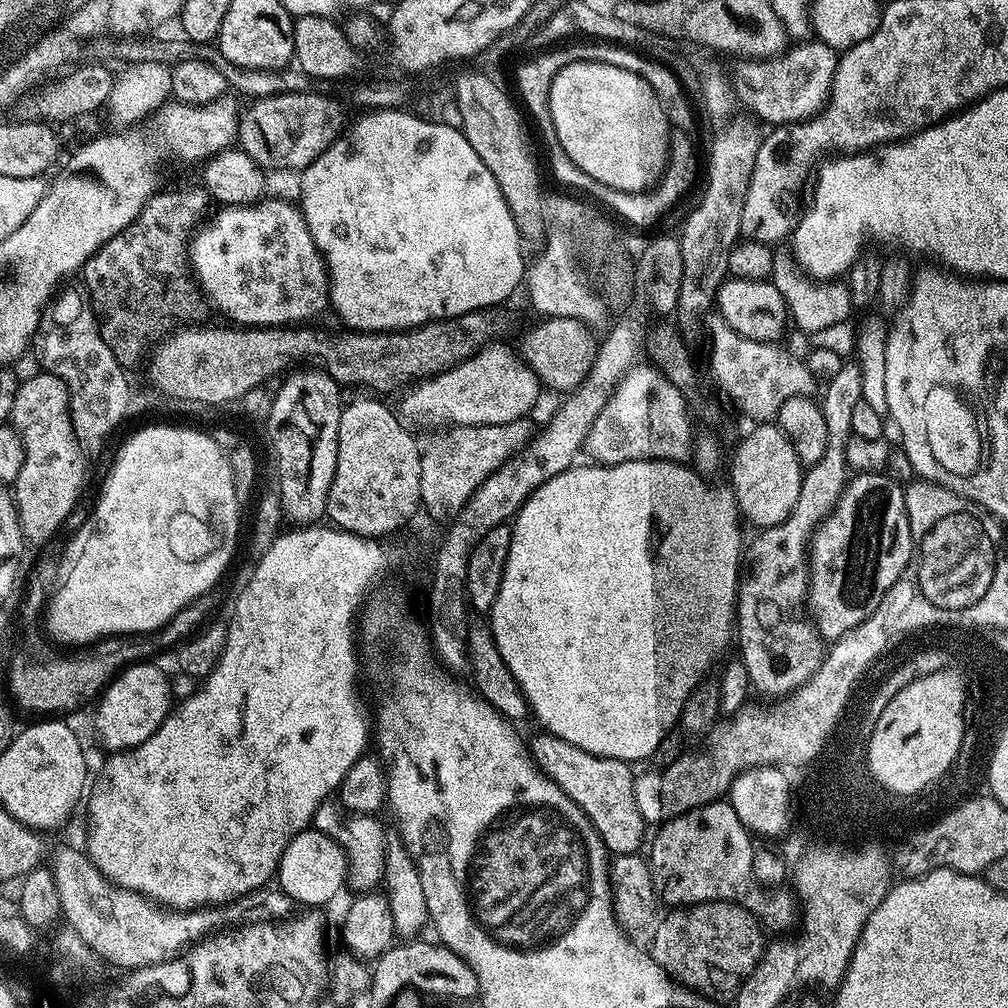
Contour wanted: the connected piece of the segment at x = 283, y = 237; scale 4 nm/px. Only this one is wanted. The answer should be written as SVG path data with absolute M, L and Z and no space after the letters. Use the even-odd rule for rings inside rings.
M261 198L249 204L230 204L221 207L220 213L213 218L212 224L205 223L197 227L194 235L191 237L188 246L188 263L192 270L192 275L202 293L203 299L208 300L224 316L229 316L229 321L235 322L240 326L259 326L261 328L270 328L273 326L300 326L305 322L312 322L315 316L320 316L330 304L330 275L328 266L324 262L324 256L318 250L314 238L304 221L304 214L295 203L288 200L268 200Z

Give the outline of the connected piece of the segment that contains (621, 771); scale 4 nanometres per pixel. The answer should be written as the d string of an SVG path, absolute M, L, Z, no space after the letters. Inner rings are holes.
M544 730L532 740L530 757L533 764L563 790L582 809L585 818L602 838L605 849L618 856L630 856L641 851L646 822L638 814L632 782L634 772L622 760L595 756L562 738Z

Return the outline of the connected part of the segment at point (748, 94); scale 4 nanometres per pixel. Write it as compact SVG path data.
M817 38L797 44L800 44L797 48L789 47L771 60L744 60L741 63L740 90L749 108L768 126L811 120L824 111L832 93L838 52Z

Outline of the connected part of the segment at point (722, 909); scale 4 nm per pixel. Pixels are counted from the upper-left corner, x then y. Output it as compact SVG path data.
M709 900L705 904L676 906L669 916L660 920L656 933L652 936L650 955L663 972L675 983L699 993L707 998L731 997L740 988L747 976L758 966L766 947L765 929L759 920L754 919L742 906L725 900Z

